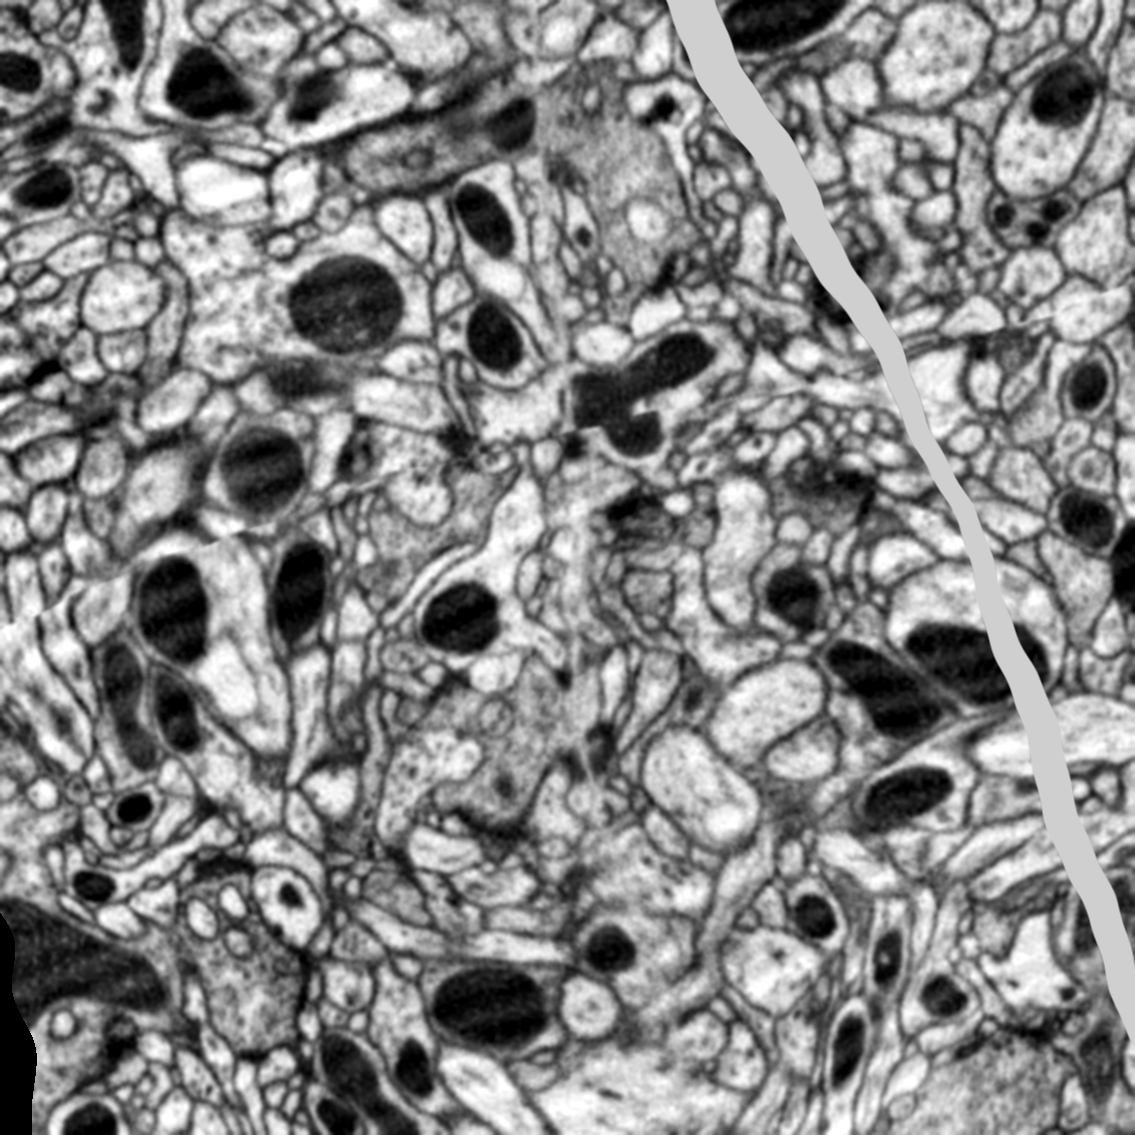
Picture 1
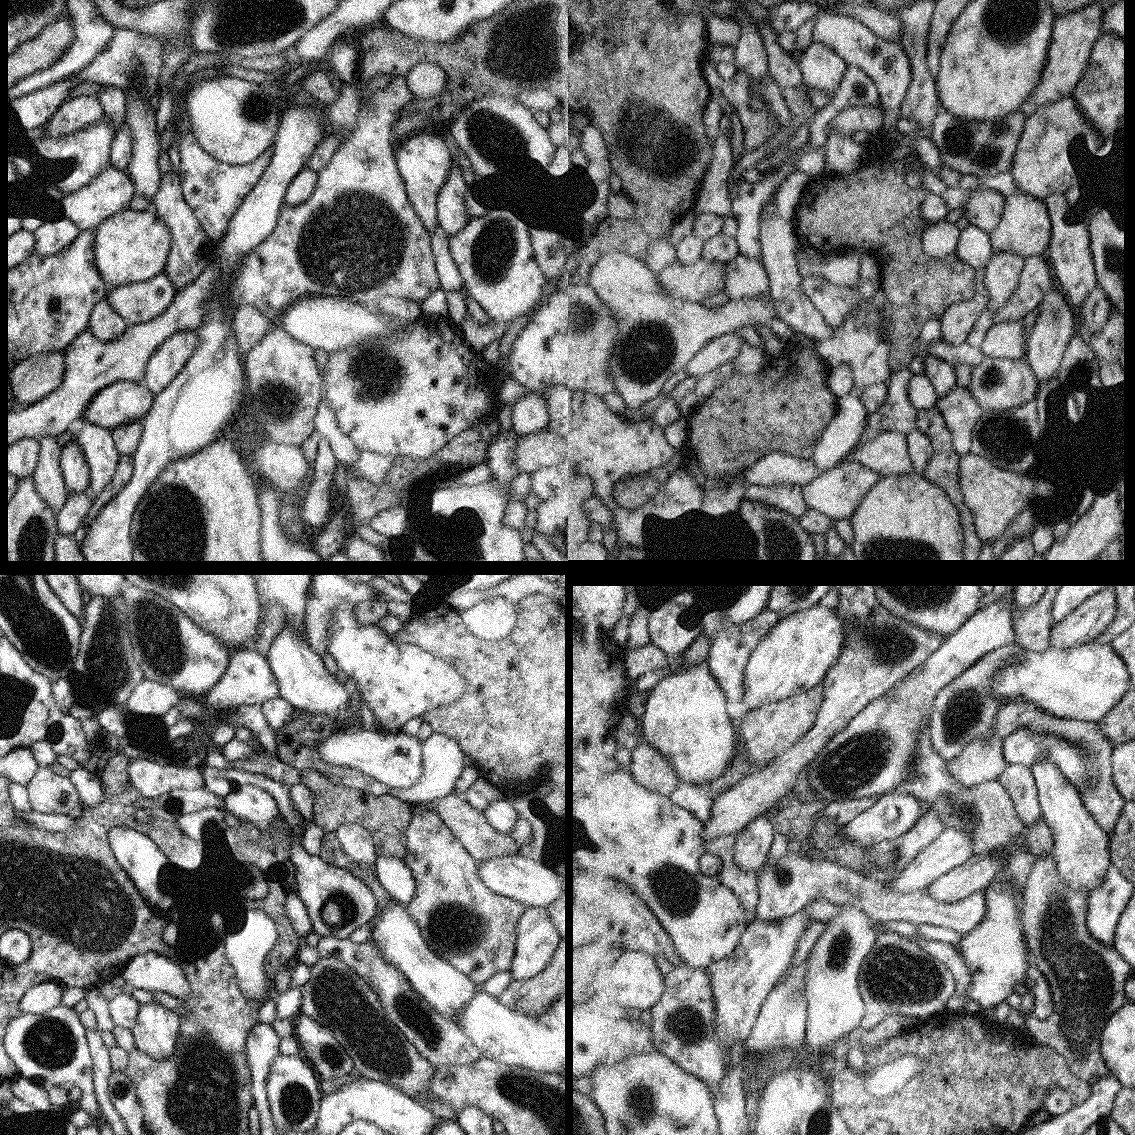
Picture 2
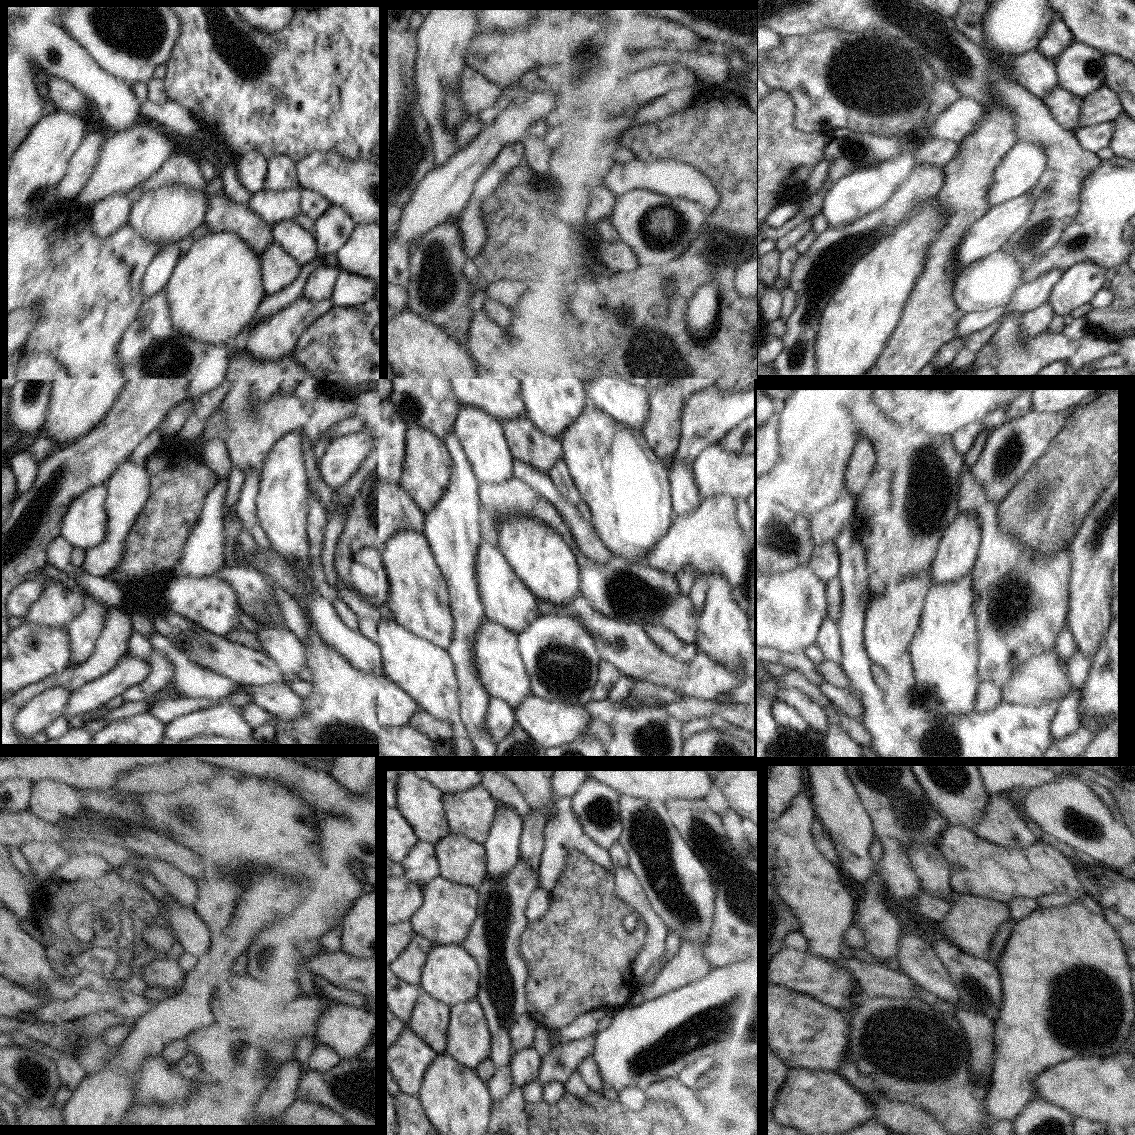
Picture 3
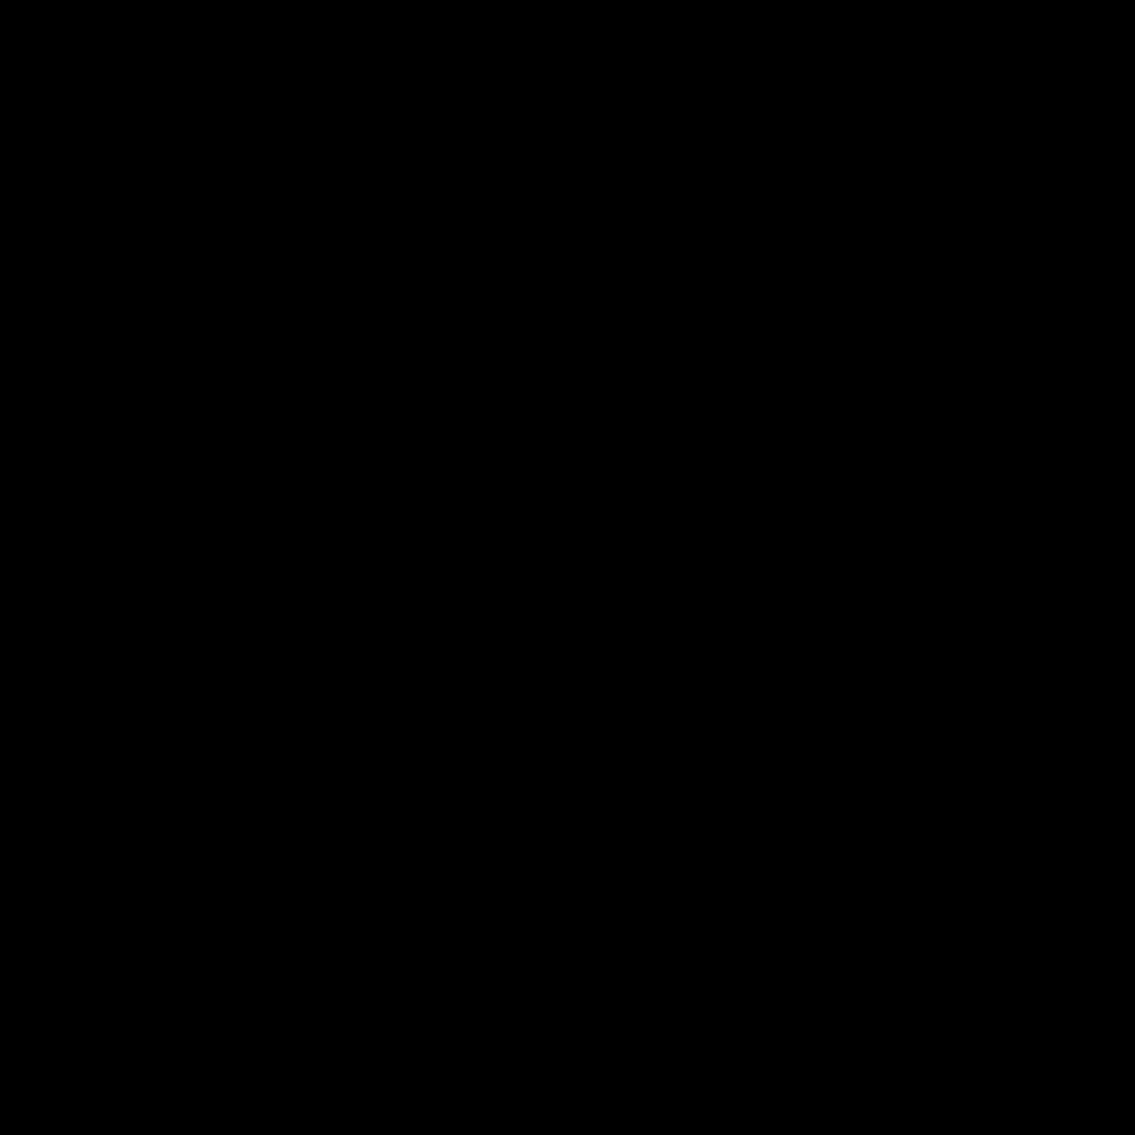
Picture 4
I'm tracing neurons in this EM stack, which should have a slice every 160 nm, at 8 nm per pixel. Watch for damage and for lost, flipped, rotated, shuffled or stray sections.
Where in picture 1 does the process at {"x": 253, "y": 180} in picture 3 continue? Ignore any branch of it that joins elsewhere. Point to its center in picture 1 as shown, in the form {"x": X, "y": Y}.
{"x": 117, "y": 196}

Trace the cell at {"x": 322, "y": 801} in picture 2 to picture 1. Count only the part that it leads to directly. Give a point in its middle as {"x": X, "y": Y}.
{"x": 395, "y": 892}

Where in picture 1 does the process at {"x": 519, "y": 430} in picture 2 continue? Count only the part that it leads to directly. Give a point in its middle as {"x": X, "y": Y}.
{"x": 545, "y": 453}

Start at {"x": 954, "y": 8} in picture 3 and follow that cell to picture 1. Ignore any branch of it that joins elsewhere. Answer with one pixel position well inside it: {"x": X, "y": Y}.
{"x": 166, "y": 408}

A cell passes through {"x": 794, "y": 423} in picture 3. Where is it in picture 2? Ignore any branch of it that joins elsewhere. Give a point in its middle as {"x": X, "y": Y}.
{"x": 686, "y": 720}

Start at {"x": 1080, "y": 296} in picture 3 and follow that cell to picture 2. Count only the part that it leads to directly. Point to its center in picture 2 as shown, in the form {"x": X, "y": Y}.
{"x": 8, "y": 581}

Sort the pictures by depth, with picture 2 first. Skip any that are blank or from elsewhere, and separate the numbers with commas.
2, 1, 3

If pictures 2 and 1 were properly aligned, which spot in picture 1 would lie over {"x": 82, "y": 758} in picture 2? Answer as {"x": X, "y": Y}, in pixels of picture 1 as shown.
{"x": 105, "y": 842}

